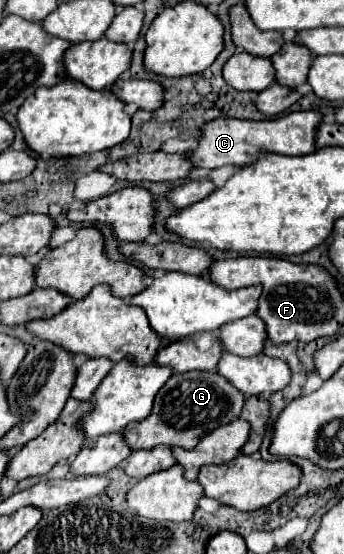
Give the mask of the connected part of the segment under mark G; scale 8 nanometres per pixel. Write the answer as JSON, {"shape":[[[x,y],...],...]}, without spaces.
{"shape":[[[173,373],[173,377],[159,389],[151,415],[139,423],[127,425],[127,429],[123,429],[123,439],[135,451],[151,449],[155,445],[179,445],[183,449],[193,449],[203,435],[237,419],[239,409],[243,409],[243,401],[243,393],[217,373]]]}

